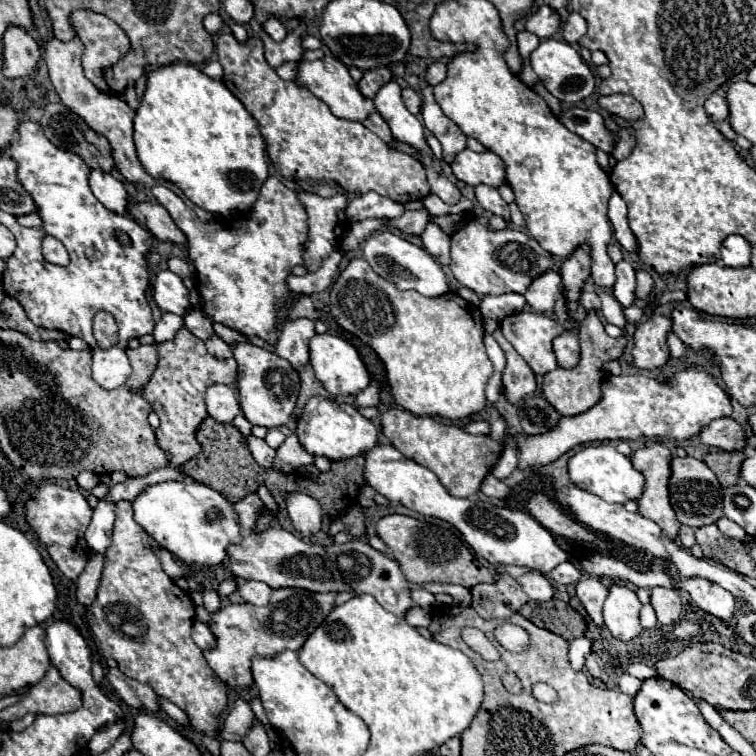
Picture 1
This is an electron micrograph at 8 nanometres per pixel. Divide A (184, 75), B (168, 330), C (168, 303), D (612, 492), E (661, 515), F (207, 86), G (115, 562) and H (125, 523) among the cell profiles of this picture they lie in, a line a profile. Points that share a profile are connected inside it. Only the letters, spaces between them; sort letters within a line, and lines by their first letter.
A F
B
C
D
E
G H

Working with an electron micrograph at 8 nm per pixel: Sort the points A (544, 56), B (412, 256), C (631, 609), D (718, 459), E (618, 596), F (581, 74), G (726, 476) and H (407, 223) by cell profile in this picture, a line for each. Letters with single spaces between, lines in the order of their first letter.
A F
B
C E
D G
H

